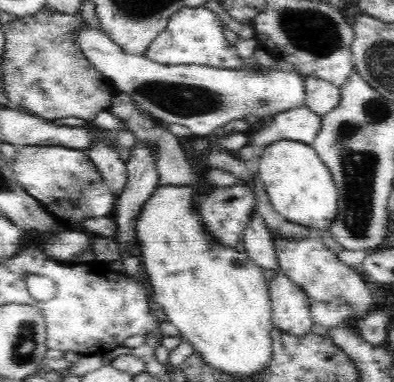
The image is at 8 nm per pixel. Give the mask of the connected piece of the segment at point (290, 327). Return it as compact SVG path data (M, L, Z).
M277 274L273 280L268 281L268 293L272 304L272 325L275 328L297 337L305 337L306 334L312 332L311 327L314 322L312 321L310 306L313 300L307 296L304 290L301 290L288 276Z

